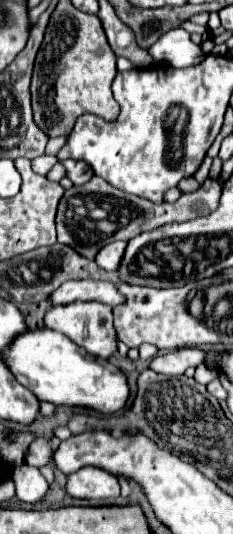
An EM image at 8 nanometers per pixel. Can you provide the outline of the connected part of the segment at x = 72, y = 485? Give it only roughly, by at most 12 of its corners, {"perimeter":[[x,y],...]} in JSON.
{"perimeter":[[83,466],[67,476],[67,492],[97,504],[119,496],[103,468]]}

